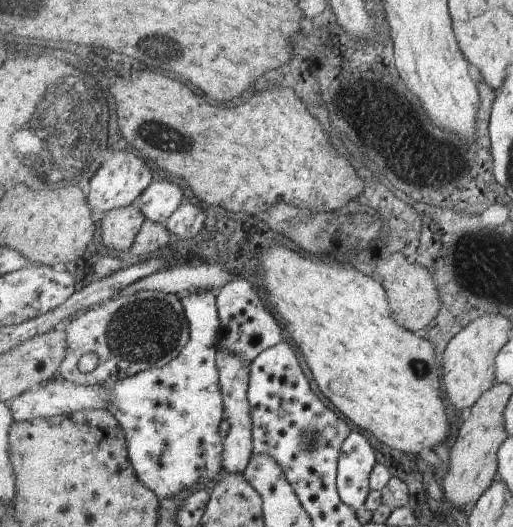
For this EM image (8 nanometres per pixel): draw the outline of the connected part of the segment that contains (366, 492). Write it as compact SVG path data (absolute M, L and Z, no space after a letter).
M352 431L339 456L339 493L341 499L356 510L367 503L371 494L371 474L378 464L374 450L360 432Z

